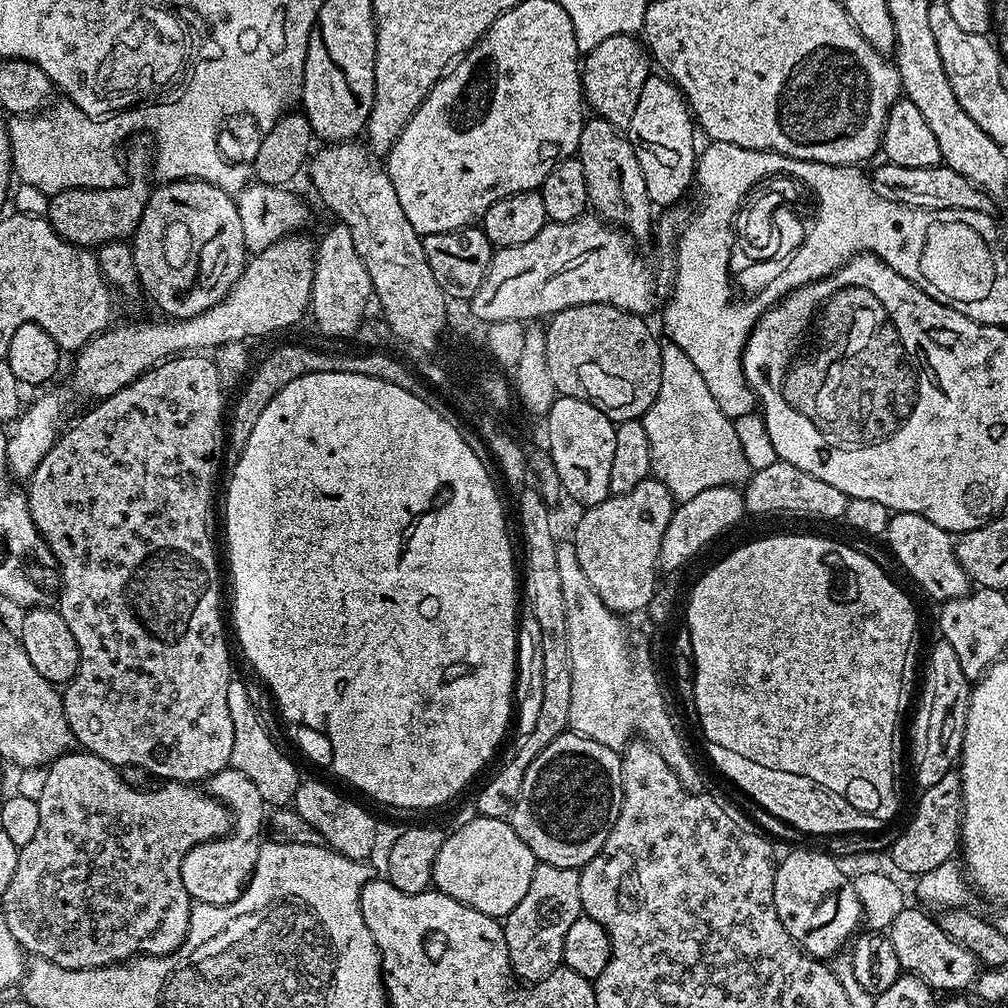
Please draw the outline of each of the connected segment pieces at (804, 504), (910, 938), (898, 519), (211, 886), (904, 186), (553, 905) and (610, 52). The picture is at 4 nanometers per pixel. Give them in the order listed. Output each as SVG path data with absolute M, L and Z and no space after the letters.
M779 458L774 462L774 466L753 471L742 491L745 509L756 516L772 516L775 512L785 512L788 516L809 516L812 520L839 521L850 499L846 494L842 494L842 490L822 482L822 478L814 478L814 474L806 474L806 470L798 470L798 466L790 466L790 462Z
M906 906L887 928L886 939L897 954L901 969L909 976L917 976L937 993L956 994L959 988L967 989L978 975L978 961L961 944L951 940L935 919L927 916L920 906Z
M893 512L889 515L883 539L888 540L888 548L896 555L896 560L912 575L912 580L935 602L953 600L967 596L970 581L954 555L954 540L934 522L926 522L922 514Z
M234 767L223 768L205 781L205 791L227 806L232 813L230 834L207 840L192 847L182 860L182 884L189 899L208 905L233 904L241 896L256 868L262 837L262 824L266 822L266 805L258 786L246 774Z
M882 164L872 174L873 188L888 201L897 201L910 208L920 209L966 209L975 212L993 213L995 199L972 184L962 174L941 164L938 167L900 167L897 164Z
M537 863L534 870L534 878L530 878L530 886L526 889L526 894L522 897L522 902L518 902L518 906L514 906L514 910L510 910L508 916L503 917L502 927L504 937L506 938L506 950L510 954L510 966L512 972L516 975L517 980L525 985L536 984L542 978L546 978L546 974L550 974L556 968L561 967L564 963L564 955L562 954L562 942L566 940L566 930L570 930L570 926L582 914L582 898L580 897L580 874L575 868L559 868L558 866L550 866L549 864Z
M635 35L615 36L606 38L606 42L598 42L594 50L590 50L583 57L580 69L580 86L584 89L584 103L592 108L597 117L610 122L615 128L627 129L630 118L634 118L634 110L638 107L638 98L642 98L642 86L648 81L650 75L650 56L645 45Z

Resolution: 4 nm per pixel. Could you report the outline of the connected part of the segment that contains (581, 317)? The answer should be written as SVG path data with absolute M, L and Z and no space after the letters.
M609 304L570 306L554 313L543 334L546 366L557 393L598 406L613 422L640 420L662 386L660 340L644 320L643 315Z

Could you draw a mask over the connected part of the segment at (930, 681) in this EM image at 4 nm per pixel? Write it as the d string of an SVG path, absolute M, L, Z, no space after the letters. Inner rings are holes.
M943 638L937 639L937 644L928 652L924 685L912 716L912 776L916 779L917 789L942 782L942 778L957 767L964 741L969 691L970 681L962 670L962 662L958 662L958 654L954 654L954 646Z

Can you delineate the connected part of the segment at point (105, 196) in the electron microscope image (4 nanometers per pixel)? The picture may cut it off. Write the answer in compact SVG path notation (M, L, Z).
M130 180L123 186L95 189L96 204L88 204L89 193L84 190L75 193L76 201L49 199L46 219L61 238L71 244L77 244L79 248L96 250L100 245L115 240L127 241L142 218L142 210L146 206L150 191L149 185L144 185L142 181Z

